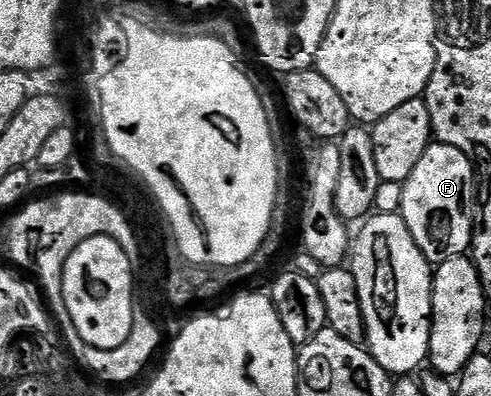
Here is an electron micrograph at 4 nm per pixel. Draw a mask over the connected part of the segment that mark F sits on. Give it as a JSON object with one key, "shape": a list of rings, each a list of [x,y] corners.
{"shape":[[[433,143],[418,159],[418,167],[403,182],[404,194],[399,214],[404,218],[414,243],[433,266],[446,259],[465,256],[472,248],[474,212],[474,170],[472,161],[458,147]]]}

